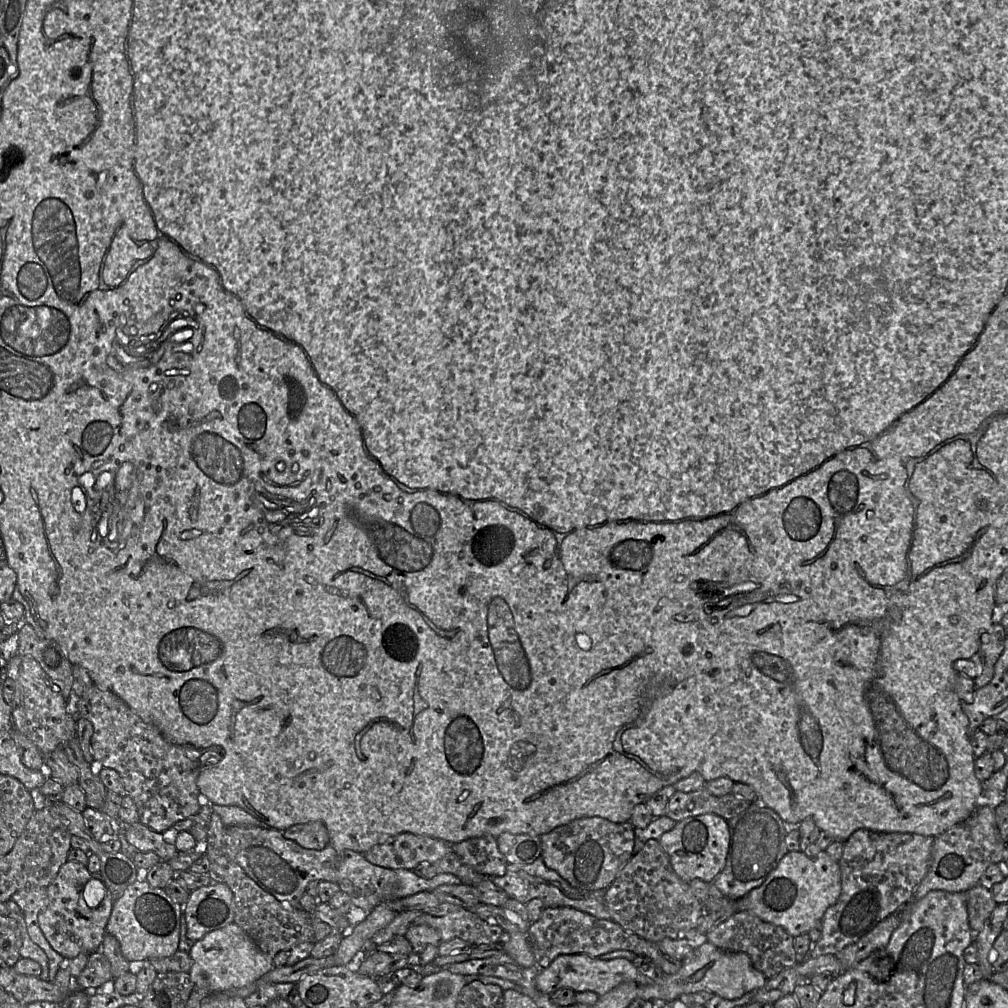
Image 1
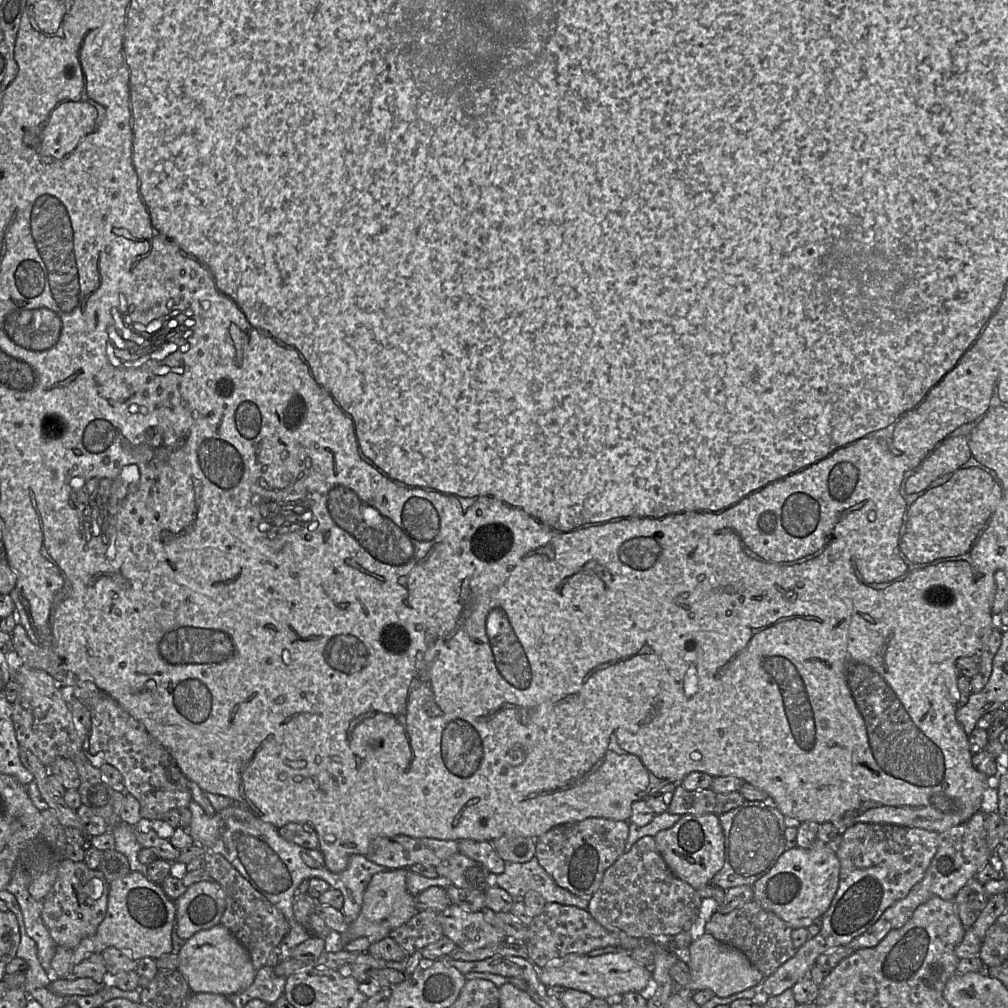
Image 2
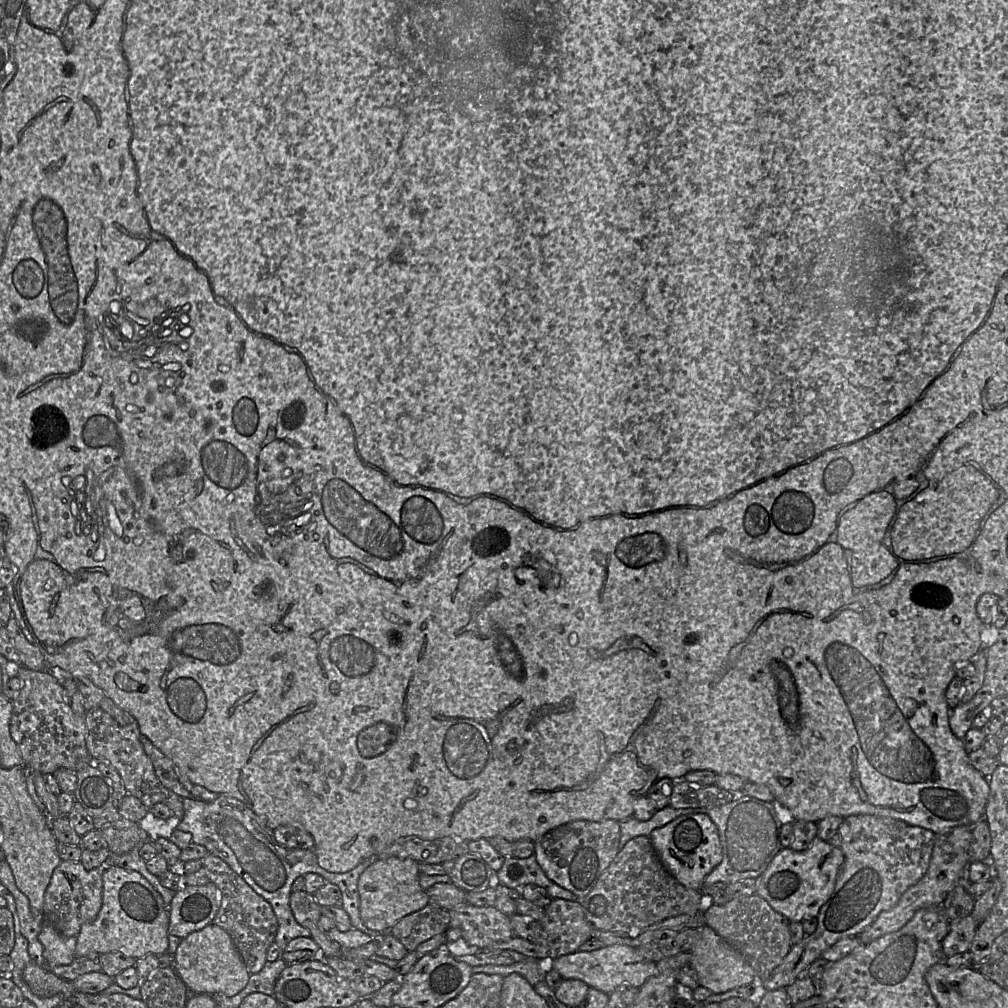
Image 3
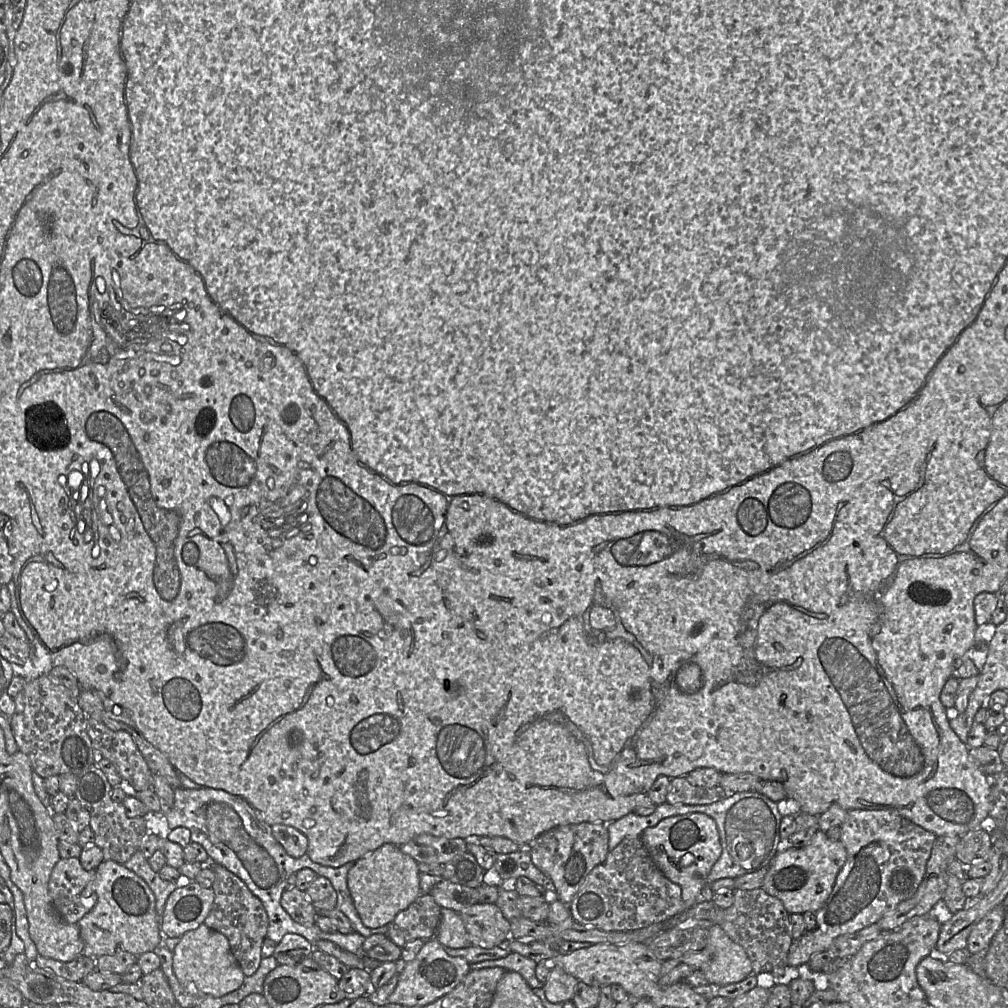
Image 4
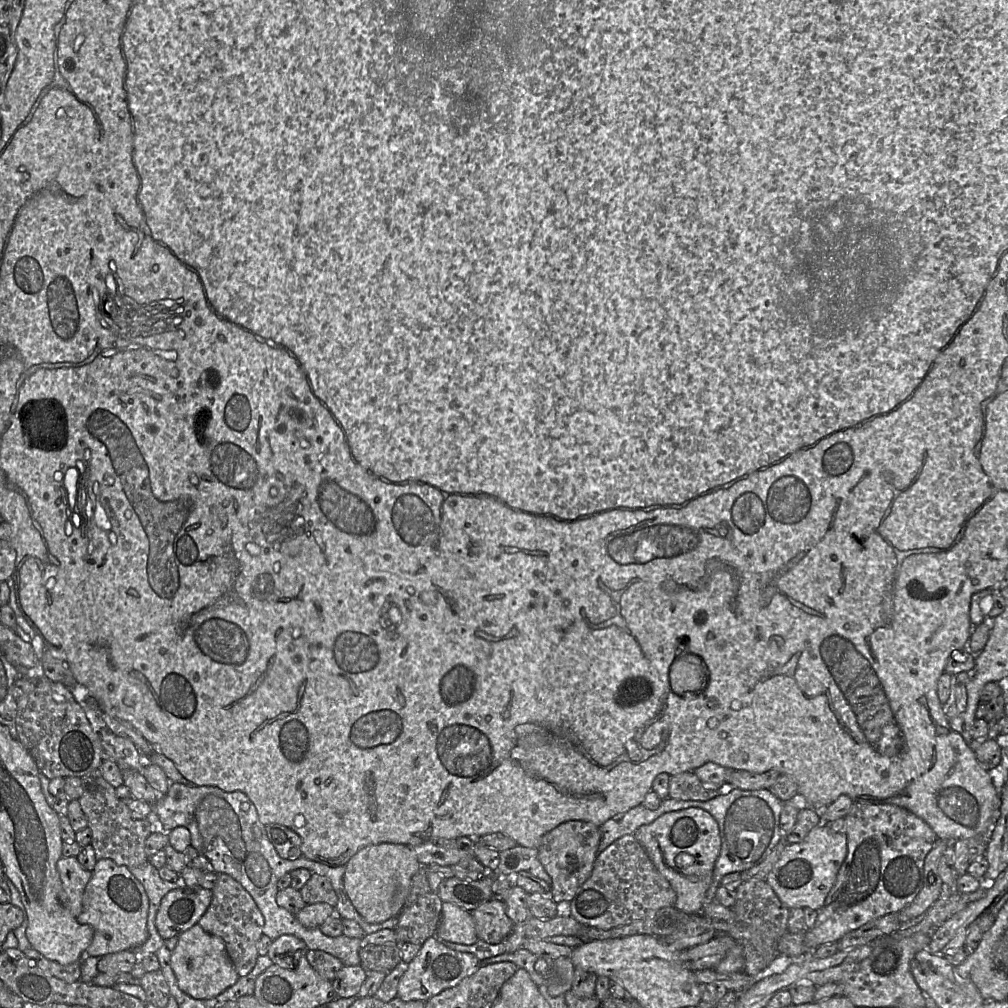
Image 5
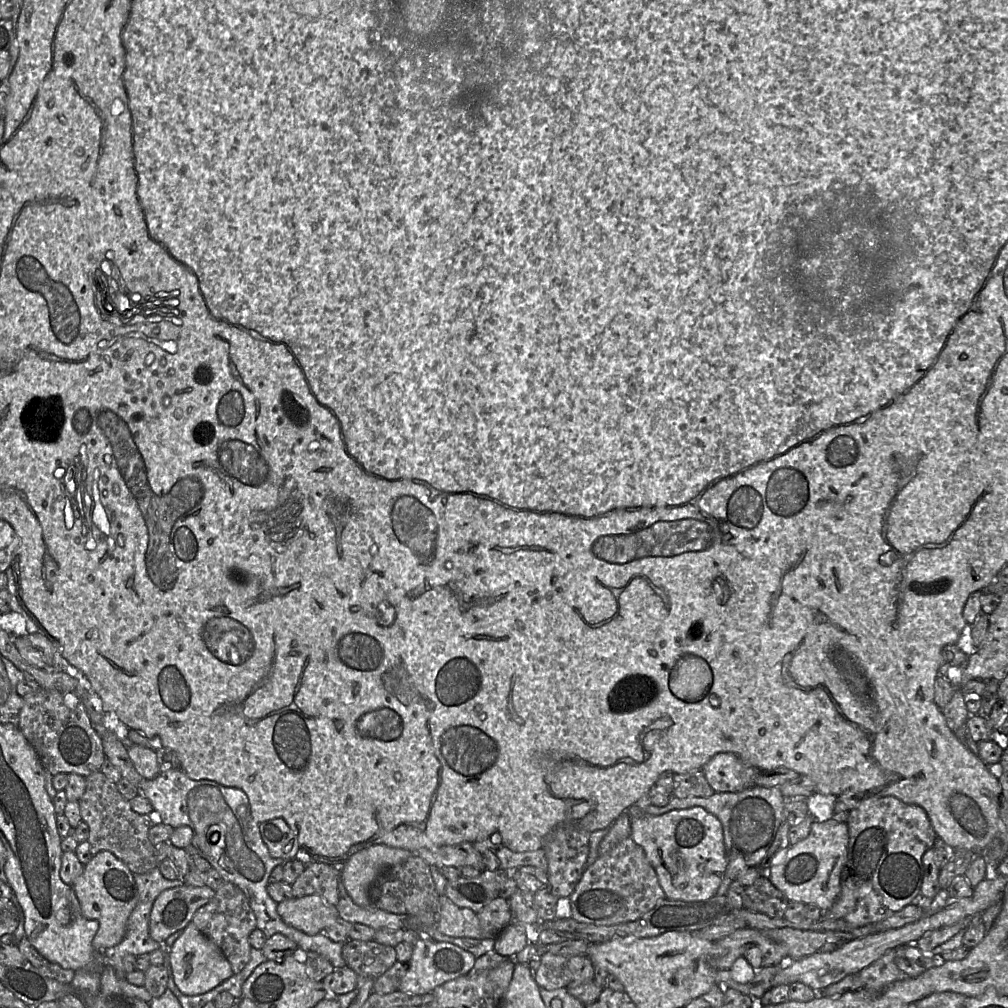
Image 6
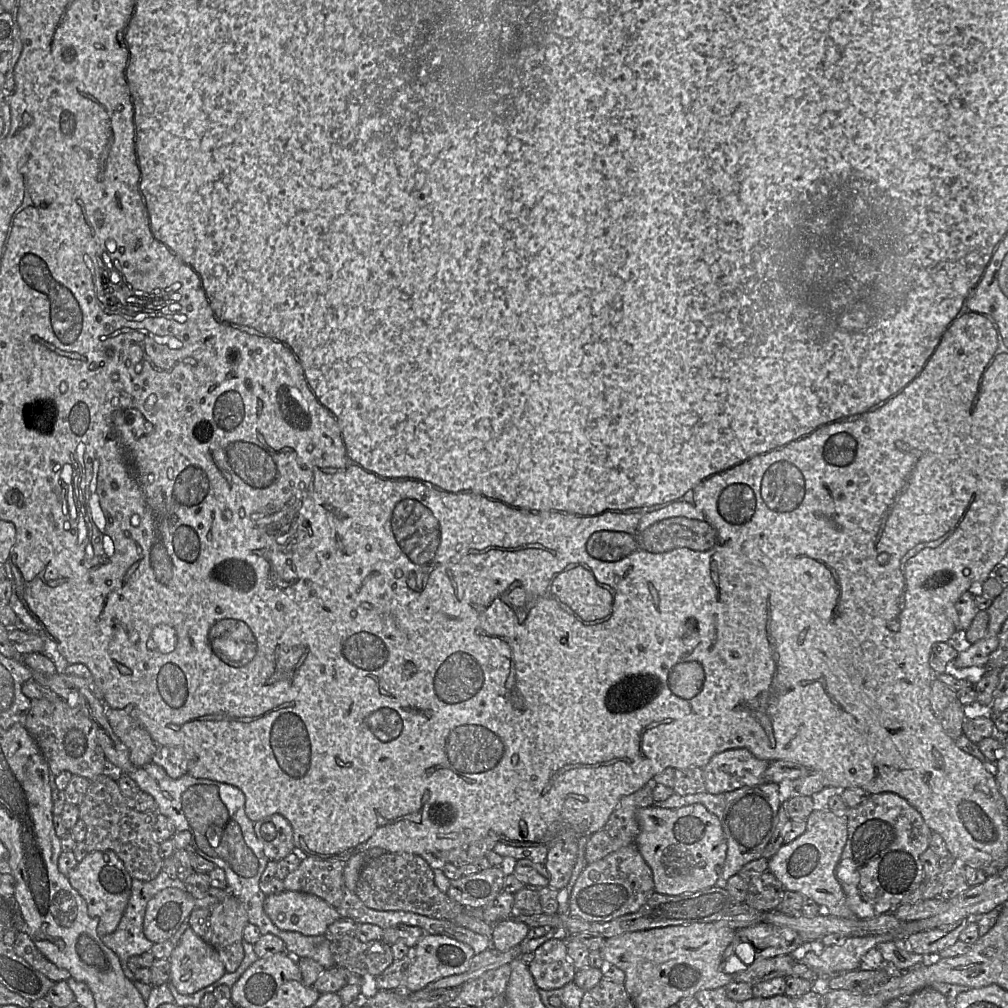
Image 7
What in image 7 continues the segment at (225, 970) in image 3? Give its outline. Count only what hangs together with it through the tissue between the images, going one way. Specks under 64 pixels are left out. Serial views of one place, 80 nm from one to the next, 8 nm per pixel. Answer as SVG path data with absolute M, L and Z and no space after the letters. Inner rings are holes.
M190 927L183 933L169 961L170 981L183 995L213 984L226 973L218 951Z

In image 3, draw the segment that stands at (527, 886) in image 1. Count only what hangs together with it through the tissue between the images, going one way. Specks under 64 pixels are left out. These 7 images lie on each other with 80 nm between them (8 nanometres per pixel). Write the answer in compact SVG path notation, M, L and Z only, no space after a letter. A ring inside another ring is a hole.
M534 854L528 858L504 857L502 867L491 876L490 886L495 887L495 884L518 890L526 884L536 884L544 887L551 899L578 901L571 891L557 885L546 876Z

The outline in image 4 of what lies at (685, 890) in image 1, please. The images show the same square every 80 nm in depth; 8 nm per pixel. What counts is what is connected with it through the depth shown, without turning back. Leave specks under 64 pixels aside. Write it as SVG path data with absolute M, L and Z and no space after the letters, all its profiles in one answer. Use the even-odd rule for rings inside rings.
M637 836L624 838L610 850L568 905L575 921L604 931L638 930L687 910L681 887L659 870Z

